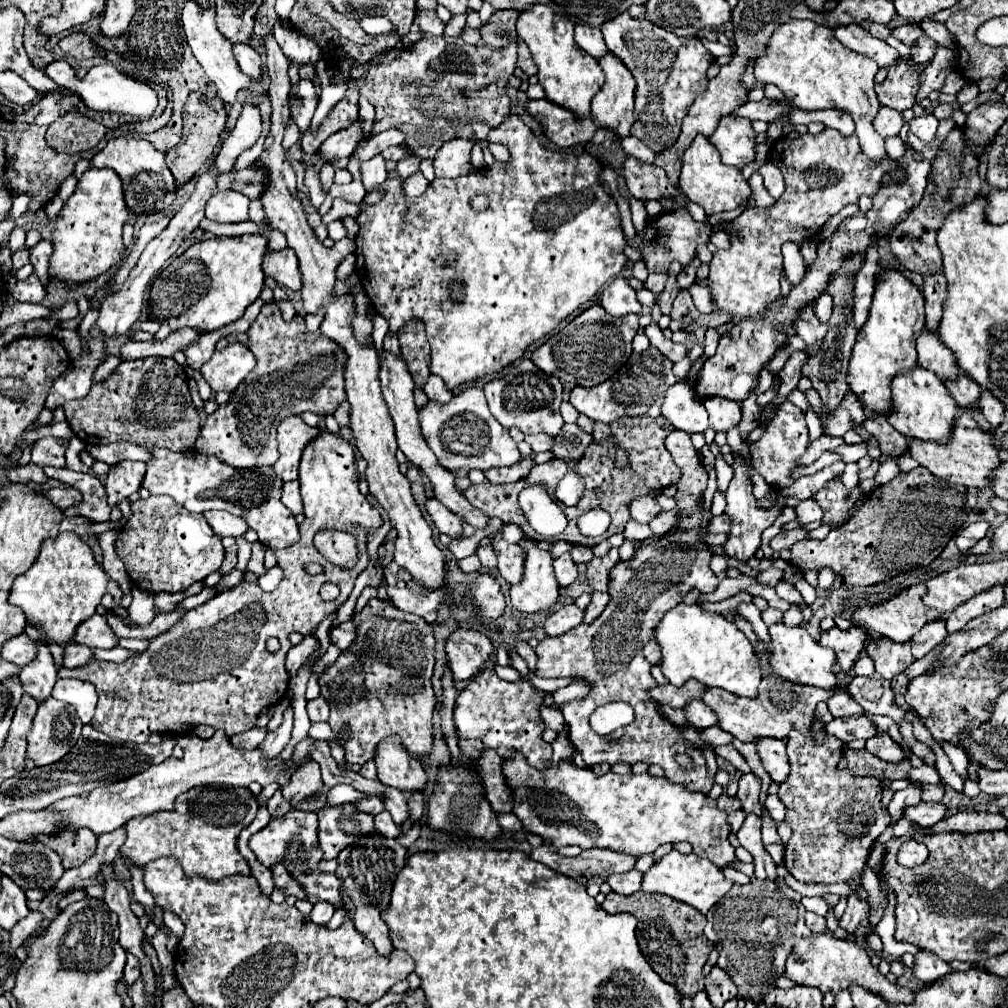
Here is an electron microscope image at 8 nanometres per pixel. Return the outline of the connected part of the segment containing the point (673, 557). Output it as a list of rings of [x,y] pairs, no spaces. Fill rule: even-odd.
[[[671,431],[665,439],[665,449],[671,453],[673,461],[681,469],[681,479],[677,483],[675,501],[681,511],[687,511],[675,529],[695,529],[695,543],[693,545],[675,545],[669,539],[661,539],[649,547],[639,547],[635,559],[629,563],[617,563],[611,569],[611,583],[609,595],[611,601],[607,609],[595,619],[591,625],[579,625],[573,631],[559,635],[559,637],[545,637],[537,647],[537,663],[535,675],[537,677],[581,677],[589,681],[591,693],[583,701],[569,701],[561,707],[567,725],[569,725],[569,739],[575,749],[581,753],[587,767],[599,763],[647,763],[647,765],[661,765],[665,771],[665,779],[671,783],[689,787],[689,791],[709,793],[713,781],[707,779],[705,769],[705,755],[701,747],[691,741],[685,741],[679,733],[679,727],[673,725],[665,715],[661,715],[661,707],[657,701],[649,697],[649,689],[657,687],[657,681],[651,677],[651,667],[661,661],[661,649],[653,643],[653,629],[661,621],[665,611],[673,609],[681,603],[681,597],[693,589],[701,593],[711,593],[719,585],[719,579],[709,569],[709,561],[713,553],[701,541],[707,533],[699,531],[711,519],[709,511],[701,511],[703,503],[697,499],[703,495],[707,487],[707,471],[703,467],[701,455],[695,451],[691,437],[685,431]],[[625,701],[635,709],[635,721],[623,729],[619,729],[611,737],[599,737],[589,727],[589,715],[605,703]],[[677,753],[689,753],[693,757],[693,771],[683,771],[675,763]]]

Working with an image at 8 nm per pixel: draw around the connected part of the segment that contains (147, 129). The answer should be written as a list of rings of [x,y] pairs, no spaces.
[[[168,100],[167,107],[165,111],[157,118],[149,118],[144,119],[140,122],[134,124],[133,132],[142,135],[142,134],[149,134],[155,132],[156,130],[160,129],[164,126],[164,123],[167,123],[167,115],[171,115],[172,112],[172,101]]]

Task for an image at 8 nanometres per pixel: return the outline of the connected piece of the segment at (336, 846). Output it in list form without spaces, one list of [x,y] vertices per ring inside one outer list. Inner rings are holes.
[[[351,803],[339,807],[323,807],[319,813],[319,845],[325,859],[335,859],[339,851],[349,847],[349,835],[373,835],[373,815],[357,811]]]

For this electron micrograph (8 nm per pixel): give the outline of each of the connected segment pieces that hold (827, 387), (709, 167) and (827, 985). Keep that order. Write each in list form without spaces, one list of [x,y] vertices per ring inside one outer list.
[[[853,325],[843,327],[831,327],[825,335],[825,341],[819,349],[819,353],[809,361],[809,379],[813,383],[813,389],[819,393],[821,403],[823,403],[823,413],[821,415],[833,415],[833,411],[841,405],[841,399],[845,397],[845,393],[849,393],[849,385],[847,385],[847,363],[851,359],[851,349],[855,343],[855,329]]]
[[[697,135],[693,139],[691,147],[683,153],[681,161],[683,161],[683,167],[681,167],[677,187],[687,195],[689,201],[701,205],[707,215],[737,209],[741,203],[745,203],[749,199],[751,189],[749,189],[749,183],[743,179],[741,171],[737,171],[735,167],[723,165],[719,161],[715,147],[709,143],[709,139],[705,135]]]
[[[831,931],[813,933],[811,939],[799,939],[799,943],[795,945],[793,953],[787,959],[785,977],[789,977],[791,981],[795,981],[799,985],[817,987],[823,993],[829,991],[833,995],[837,995],[843,989],[849,989],[853,983],[857,983],[859,987],[865,987],[867,991],[871,991],[875,995],[881,995],[891,1007],[901,1005],[901,1003],[913,1003],[913,999],[915,999],[915,993],[911,989],[889,983],[885,979],[885,975],[881,975],[879,969],[871,965],[867,949],[863,949],[857,943],[849,943],[847,939],[837,939]]]

